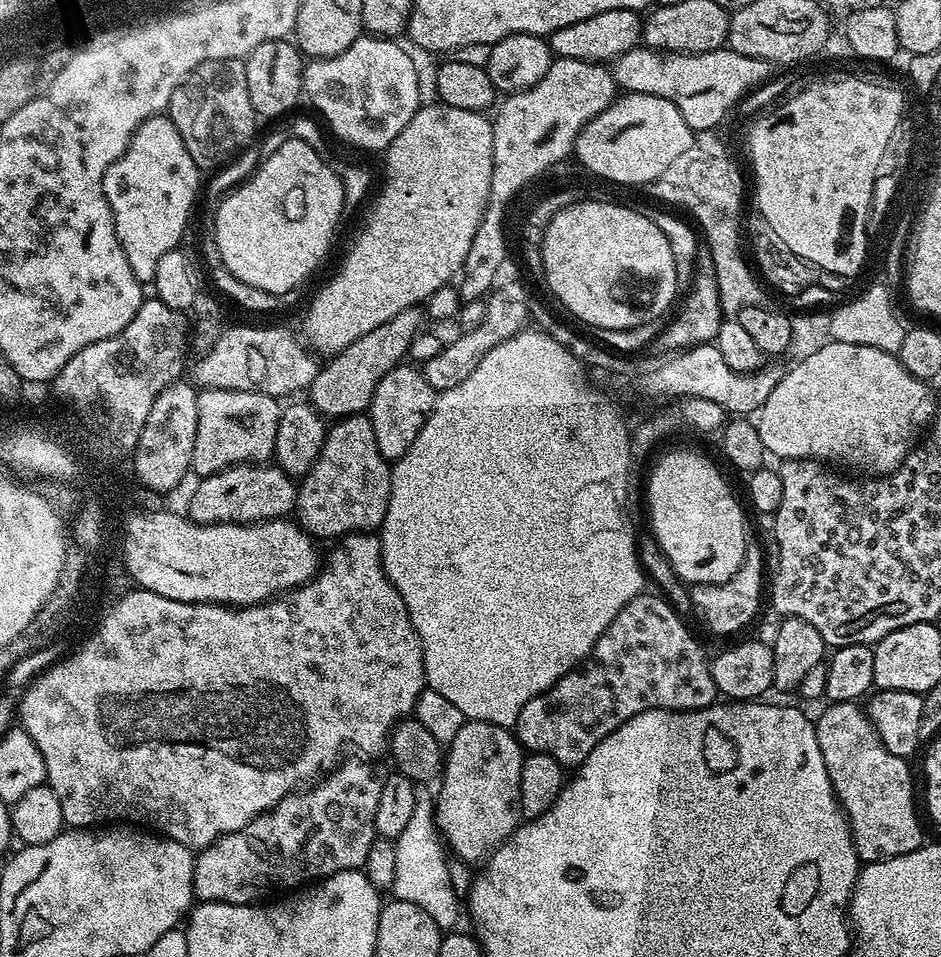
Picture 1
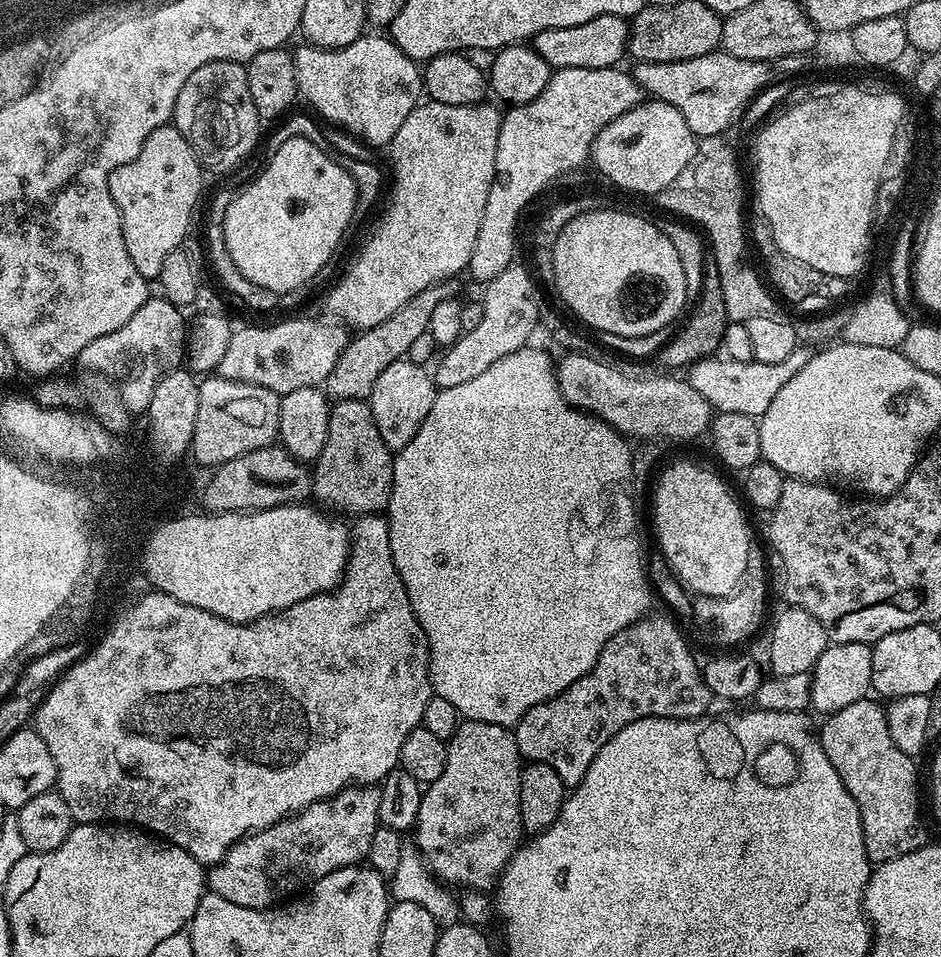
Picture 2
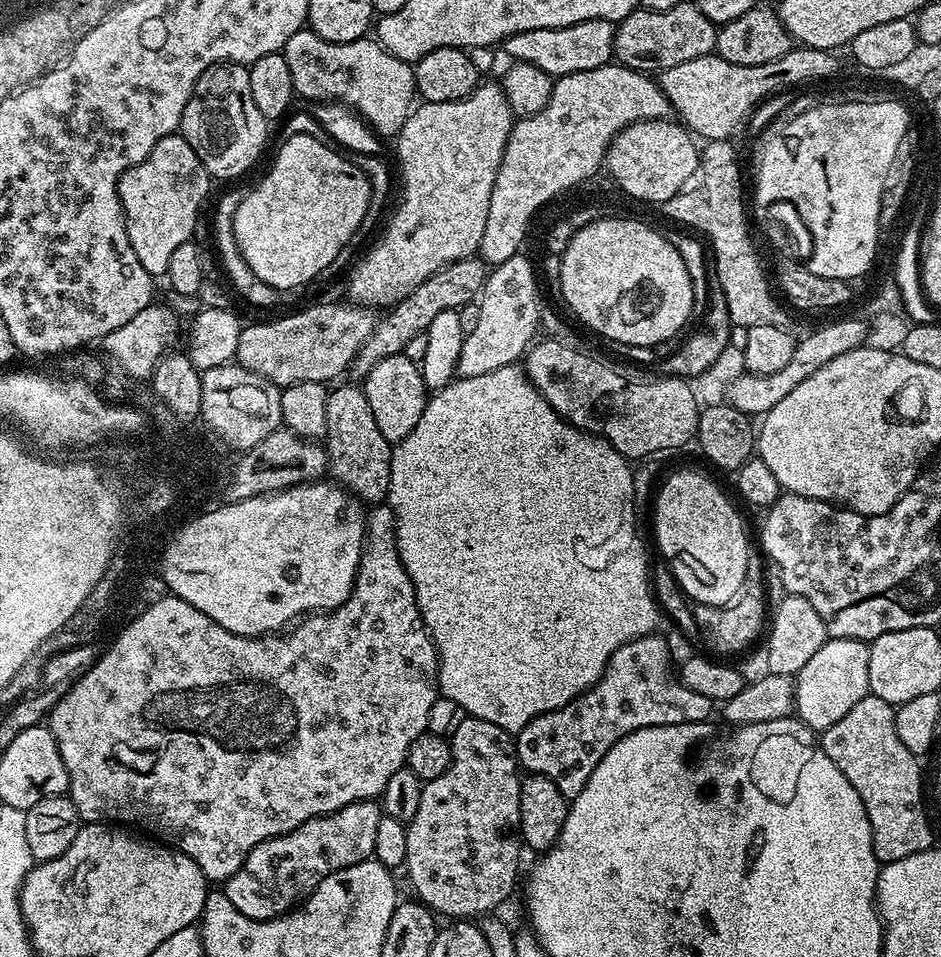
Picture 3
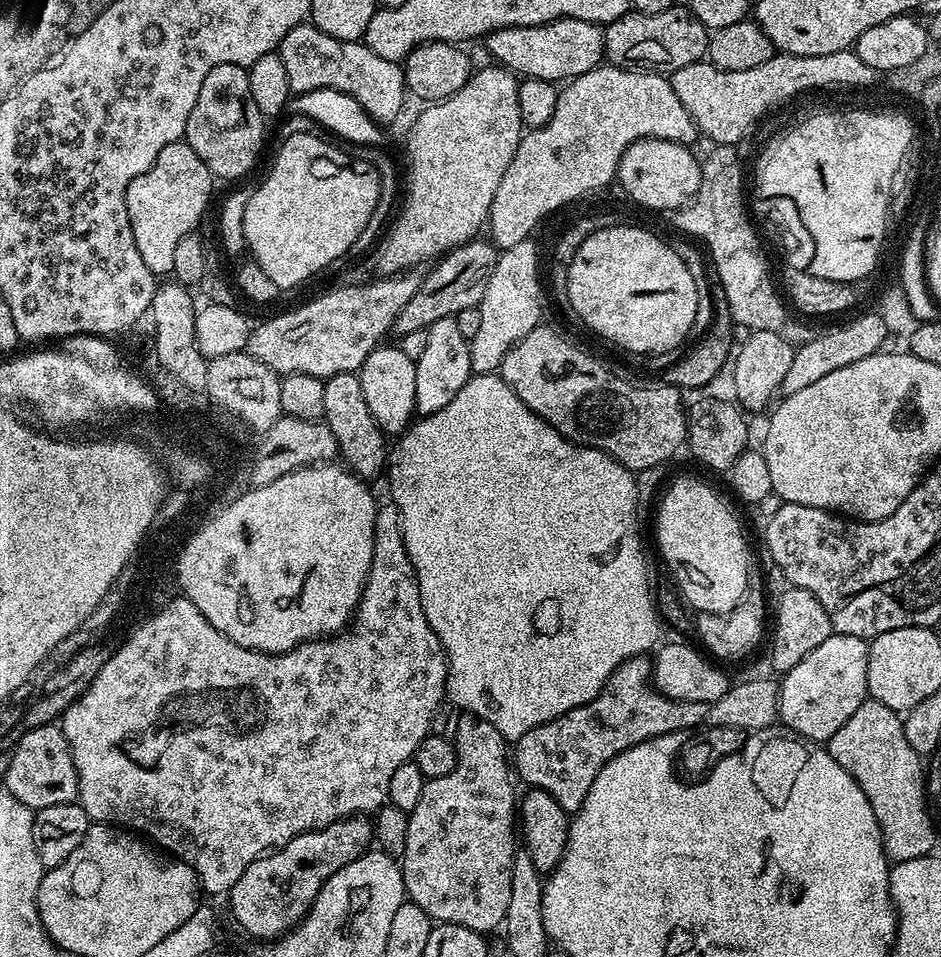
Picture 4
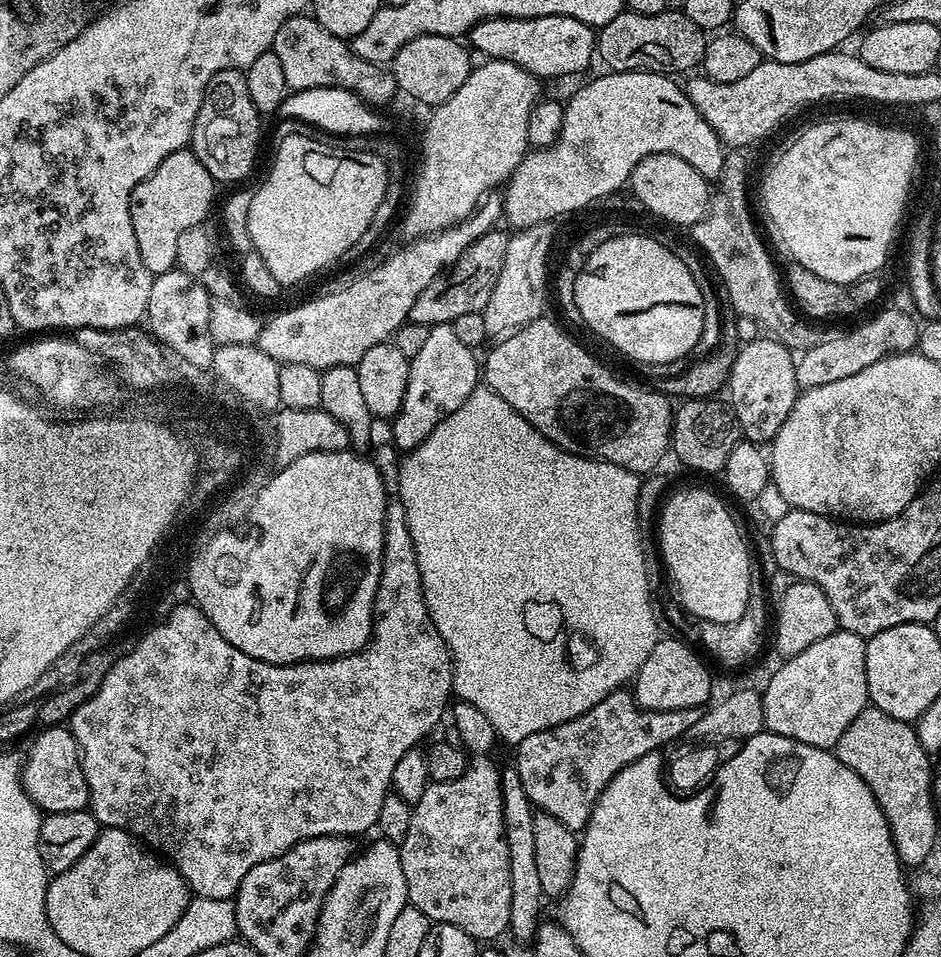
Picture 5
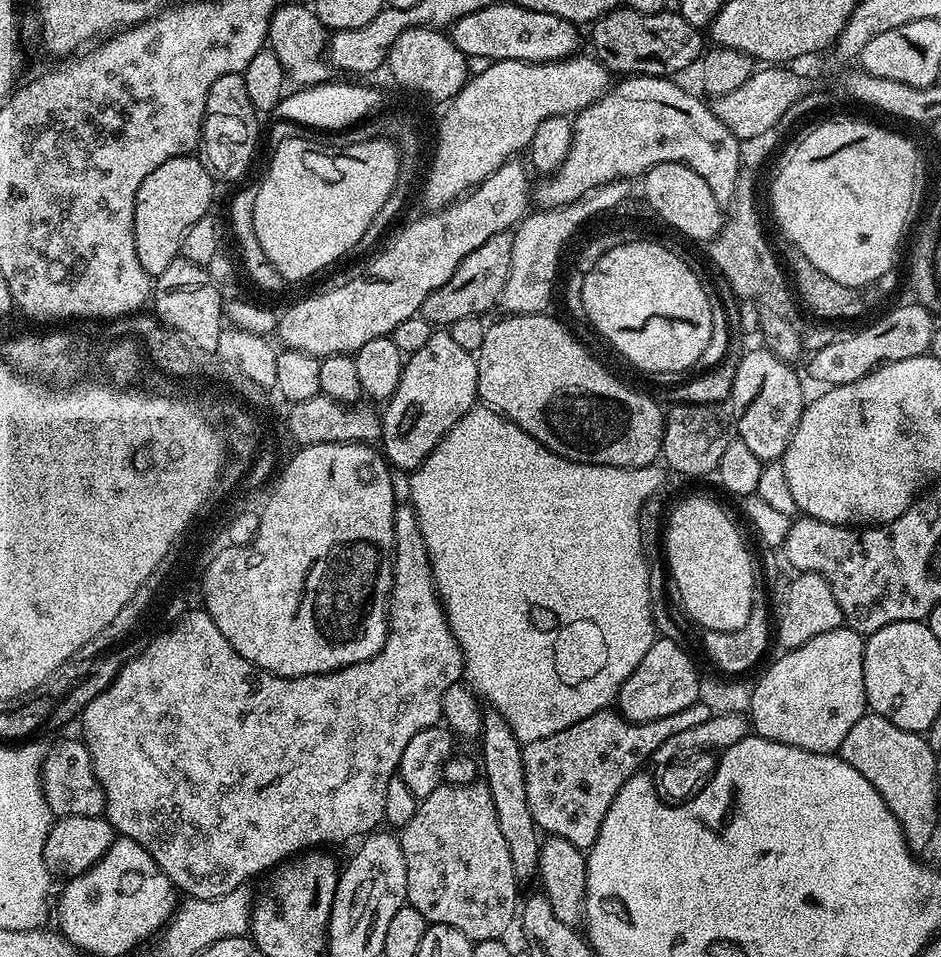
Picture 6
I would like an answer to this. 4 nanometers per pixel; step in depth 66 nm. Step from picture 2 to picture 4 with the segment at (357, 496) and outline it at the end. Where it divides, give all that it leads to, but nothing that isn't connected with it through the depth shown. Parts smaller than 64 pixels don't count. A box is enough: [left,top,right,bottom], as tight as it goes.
[322,372,390,482]

